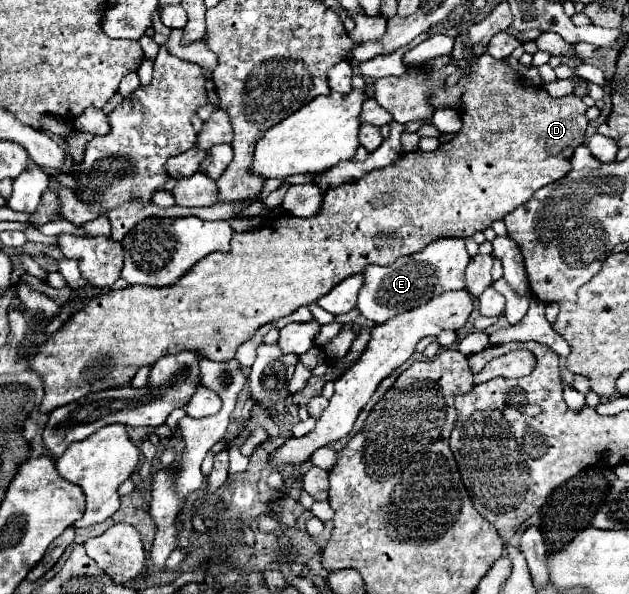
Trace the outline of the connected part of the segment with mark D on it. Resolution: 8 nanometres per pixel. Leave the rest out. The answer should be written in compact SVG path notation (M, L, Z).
M489 53L473 59L471 75L463 77L459 85L465 85L465 95L461 97L465 101L461 111L463 129L437 151L405 153L389 167L375 169L353 183L327 189L323 209L315 217L299 219L281 215L265 221L255 233L235 233L229 253L203 257L179 281L167 287L129 285L127 289L89 299L31 359L29 367L41 373L45 383L41 411L49 413L89 393L127 385L139 367L153 367L155 359L163 355L199 351L207 359L229 361L255 329L317 301L345 277L361 273L365 265L391 265L397 257L419 253L419 249L425 249L435 239L471 237L477 231L485 231L493 221L503 219L529 201L537 189L563 179L571 171L571 149L583 145L589 125L585 117L587 105L579 97L565 95L551 99L545 89L519 83L515 73Z

